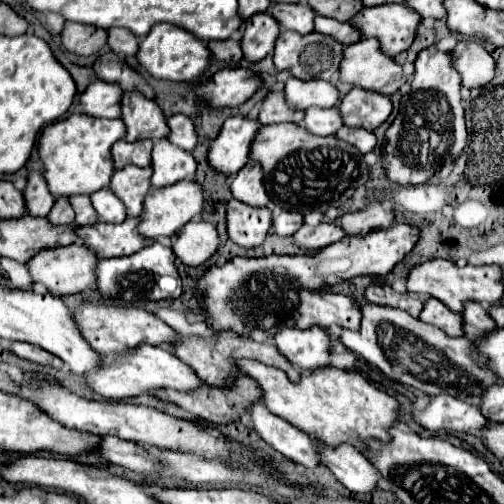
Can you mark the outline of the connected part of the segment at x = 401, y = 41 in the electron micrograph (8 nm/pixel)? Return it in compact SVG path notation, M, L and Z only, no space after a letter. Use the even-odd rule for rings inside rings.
M384 4L362 8L350 24L354 24L364 38L378 38L380 50L394 58L414 42L420 16L404 4Z

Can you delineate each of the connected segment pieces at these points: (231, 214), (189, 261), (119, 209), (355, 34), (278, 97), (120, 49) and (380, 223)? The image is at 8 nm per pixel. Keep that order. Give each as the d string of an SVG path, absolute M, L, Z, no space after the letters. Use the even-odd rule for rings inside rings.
M236 198L226 204L228 238L242 248L256 248L264 242L272 228L272 212L268 208L252 208Z
M190 220L170 238L176 258L186 266L204 264L218 248L218 234L214 224L204 220Z
M102 188L102 190L94 192L90 196L90 200L92 200L92 206L98 212L98 218L102 222L120 224L120 222L126 220L126 208L124 208L124 204L108 188Z
M324 16L314 18L314 30L324 34L324 36L332 36L340 44L354 44L354 42L358 42L362 38L360 32L354 26L350 26L348 22L330 20L330 18L324 18Z
M268 92L266 94L260 114L258 114L260 124L278 124L278 122L300 124L302 120L304 120L304 112L290 110L284 102L284 92Z
M110 28L108 30L108 46L118 56L134 56L138 52L138 38L126 28Z
M374 200L360 212L342 214L340 228L346 232L346 236L366 236L368 232L390 228L392 222L394 222L392 208L384 208L378 200Z

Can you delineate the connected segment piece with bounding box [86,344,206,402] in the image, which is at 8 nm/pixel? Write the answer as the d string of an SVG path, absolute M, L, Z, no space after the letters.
M142 346L138 352L132 354L118 354L114 362L108 362L100 366L98 370L86 374L86 382L92 390L100 392L108 400L132 400L140 394L150 394L160 388L172 388L178 392L192 392L198 386L204 386L206 382L182 360L178 360L172 352L160 346Z

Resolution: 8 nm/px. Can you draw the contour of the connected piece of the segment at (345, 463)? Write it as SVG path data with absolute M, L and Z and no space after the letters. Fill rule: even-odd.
M318 444L322 450L322 464L332 470L332 474L352 492L352 494L372 494L380 490L378 470L370 464L368 456L356 452L350 444L342 444L340 448L326 448Z

